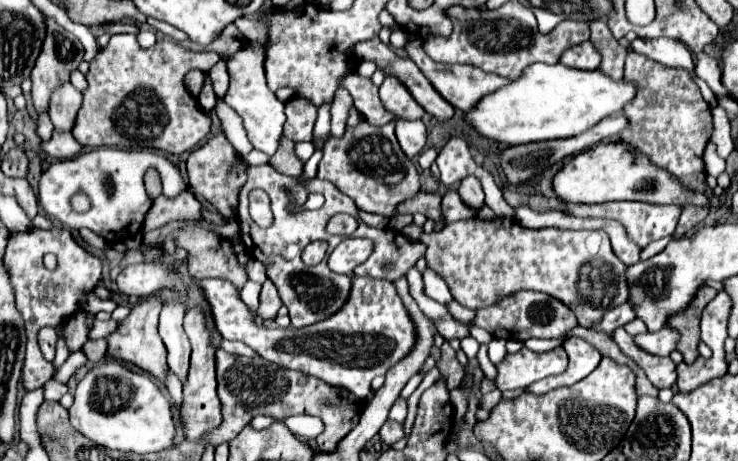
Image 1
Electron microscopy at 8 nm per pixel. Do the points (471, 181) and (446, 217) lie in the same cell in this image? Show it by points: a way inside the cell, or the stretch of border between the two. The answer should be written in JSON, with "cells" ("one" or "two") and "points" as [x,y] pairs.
{"cells":"two","points":[[455,188],[457,189],[459,196],[461,196],[461,198],[463,199],[463,202],[466,202],[469,206],[472,206],[474,208],[479,208]]}

